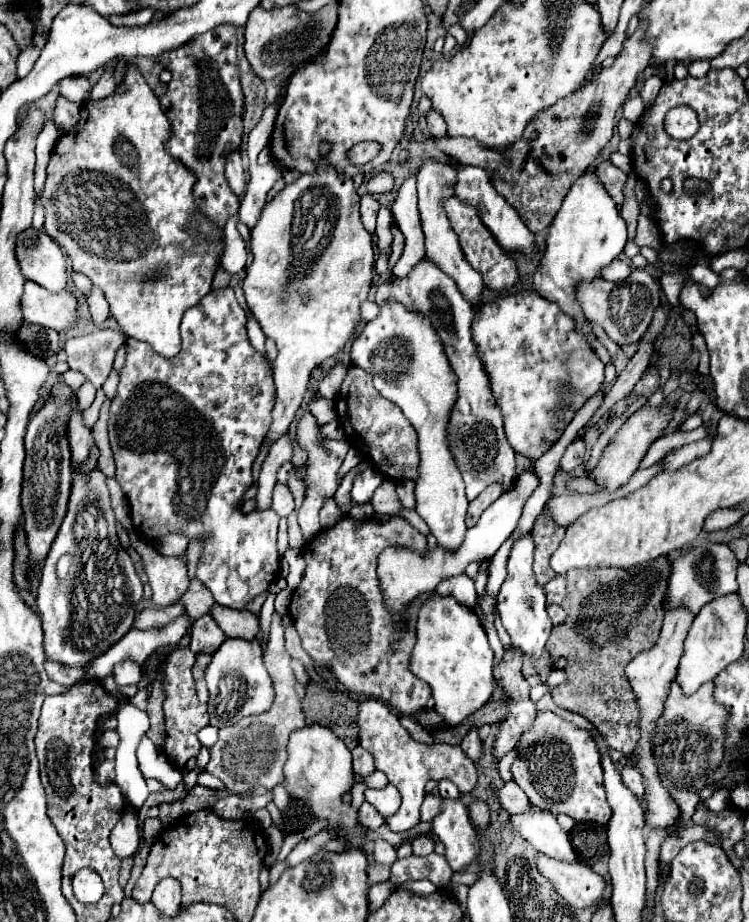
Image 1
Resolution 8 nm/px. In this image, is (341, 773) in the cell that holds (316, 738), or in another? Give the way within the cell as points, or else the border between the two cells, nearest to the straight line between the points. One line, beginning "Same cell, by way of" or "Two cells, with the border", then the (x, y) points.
Same cell, by way of (328, 756)

